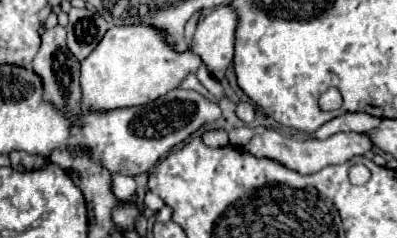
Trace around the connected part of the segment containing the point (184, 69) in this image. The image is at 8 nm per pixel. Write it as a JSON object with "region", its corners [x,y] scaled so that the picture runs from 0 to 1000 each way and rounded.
{"region":[[[373,101],[282,109],[237,218],[207,261],[207,429],[242,462],[373,437],[448,370],[453,345],[504,277],[509,252],[499,227],[479,202],[469,218],[443,218],[398,118]]]}

